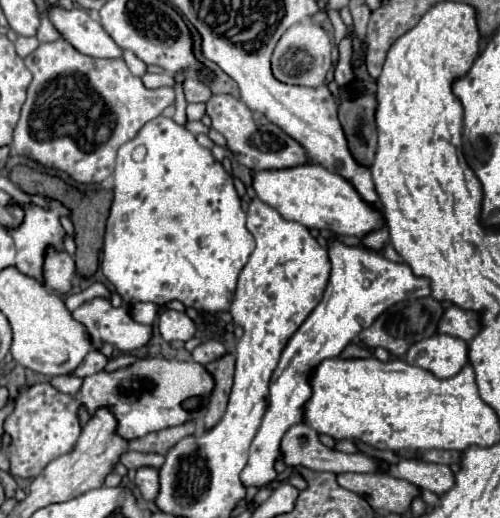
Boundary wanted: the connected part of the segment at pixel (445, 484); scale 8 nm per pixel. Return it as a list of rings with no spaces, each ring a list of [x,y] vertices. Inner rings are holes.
[[[401,458],[401,462],[397,466],[391,466],[389,474],[395,478],[403,478],[419,488],[431,490],[437,496],[445,494],[455,484],[455,476],[453,476],[449,466],[427,464],[427,462],[421,462],[417,458],[413,458],[413,460]]]

